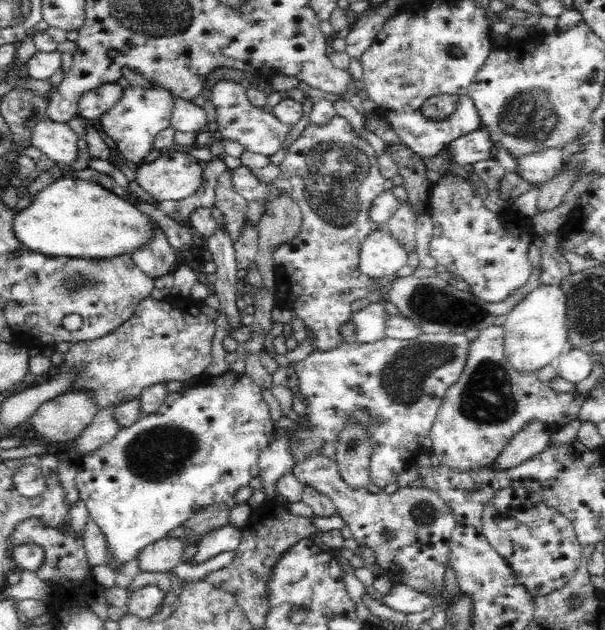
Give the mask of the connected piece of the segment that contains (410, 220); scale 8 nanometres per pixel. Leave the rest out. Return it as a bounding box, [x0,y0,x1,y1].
[384,199,418,254]

